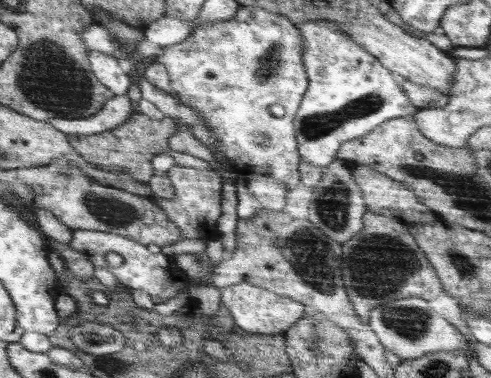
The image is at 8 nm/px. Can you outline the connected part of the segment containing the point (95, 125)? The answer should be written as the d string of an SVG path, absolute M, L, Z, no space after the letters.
M129 94L115 96L107 102L101 111L91 117L69 119L58 117L48 120L61 133L69 135L100 135L104 131L113 131L130 120L134 115L134 101L130 100Z

